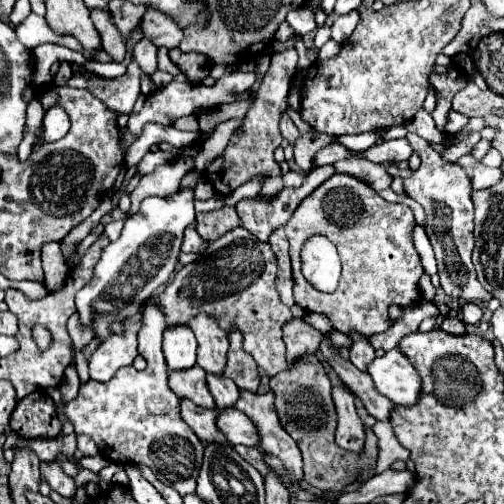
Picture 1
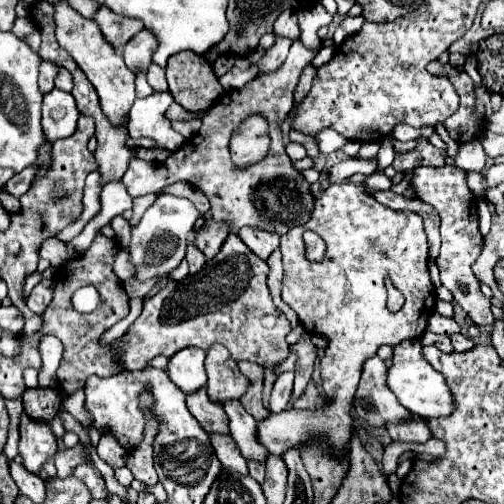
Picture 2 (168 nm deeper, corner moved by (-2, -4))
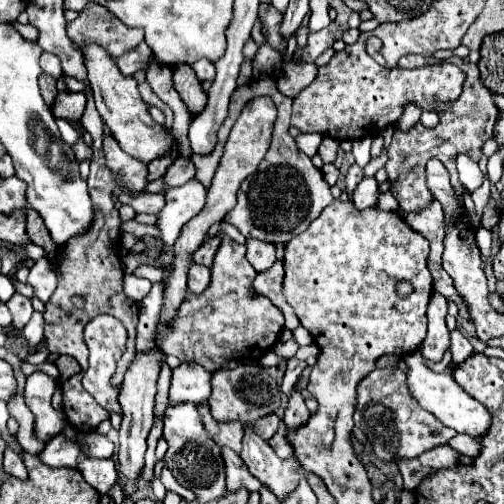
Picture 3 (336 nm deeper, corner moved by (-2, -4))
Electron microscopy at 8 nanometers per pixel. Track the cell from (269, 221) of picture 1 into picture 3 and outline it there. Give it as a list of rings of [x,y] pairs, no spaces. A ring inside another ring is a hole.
[[[247,239],[247,259],[249,263],[255,267],[255,271],[265,271],[267,267],[271,267],[271,263],[275,263],[275,253],[277,253],[277,245],[275,243],[267,243],[267,241],[259,241],[259,239]]]

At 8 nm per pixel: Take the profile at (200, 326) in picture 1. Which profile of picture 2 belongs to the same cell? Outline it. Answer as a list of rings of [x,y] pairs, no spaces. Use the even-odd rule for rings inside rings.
[[[213,345],[205,359],[207,369],[207,393],[213,403],[225,403],[229,399],[241,399],[249,387],[247,377],[241,375],[239,367],[231,367],[231,355],[225,347]]]

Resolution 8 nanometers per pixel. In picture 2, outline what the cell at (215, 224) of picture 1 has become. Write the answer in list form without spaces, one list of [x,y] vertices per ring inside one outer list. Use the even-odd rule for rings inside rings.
[[[207,221],[195,237],[195,245],[199,247],[199,251],[203,251],[203,255],[207,259],[215,257],[215,253],[219,253],[223,241],[229,235],[229,227],[225,223],[217,223],[217,221]]]

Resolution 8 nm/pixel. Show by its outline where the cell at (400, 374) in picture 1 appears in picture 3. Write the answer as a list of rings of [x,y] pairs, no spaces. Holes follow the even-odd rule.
[[[419,351],[409,353],[407,357],[403,357],[407,363],[407,387],[411,391],[411,397],[429,413],[433,413],[443,425],[455,429],[457,433],[465,433],[471,437],[479,437],[487,433],[489,427],[489,413],[487,409],[475,401],[473,397],[469,397],[449,373],[435,373],[433,369],[429,369],[425,365],[425,359]]]

